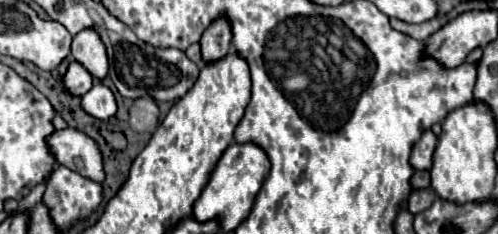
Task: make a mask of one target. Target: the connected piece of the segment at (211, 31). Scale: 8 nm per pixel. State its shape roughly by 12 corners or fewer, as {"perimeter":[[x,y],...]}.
{"perimeter":[[217,19],[203,33],[201,57],[215,63],[231,51],[231,27]]}

